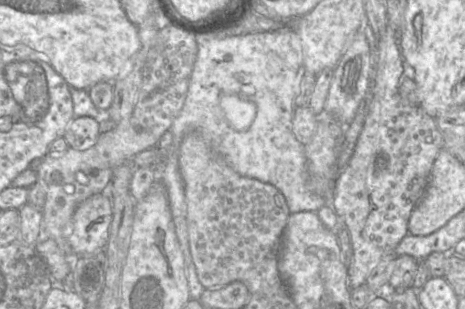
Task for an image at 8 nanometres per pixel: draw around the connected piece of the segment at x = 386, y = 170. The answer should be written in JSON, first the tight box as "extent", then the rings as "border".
{"extent":[330,25,443,290],"border":[[[388,25],[378,42],[378,67],[373,77],[364,125],[349,162],[335,180],[334,194],[330,202],[340,223],[344,224],[351,236],[352,259],[348,268],[348,283],[351,290],[364,285],[380,260],[386,254],[394,252],[409,233],[410,215],[425,193],[434,161],[443,148],[443,134],[435,119],[419,104],[410,105],[401,98],[399,84],[403,78],[403,70],[398,34]]]}

